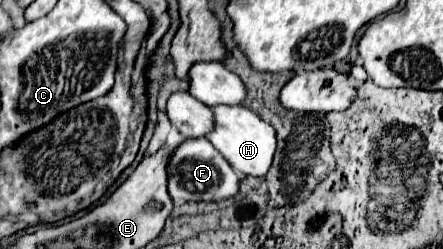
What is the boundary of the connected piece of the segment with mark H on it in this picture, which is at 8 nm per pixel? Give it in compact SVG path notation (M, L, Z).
M215 106L213 114L215 114L215 130L207 136L211 144L223 154L223 158L235 168L239 176L263 178L271 168L273 154L277 148L275 128L245 106Z

